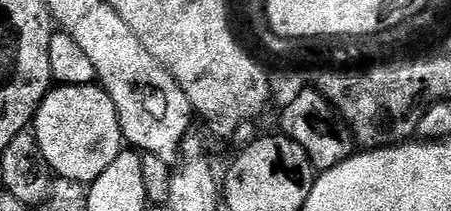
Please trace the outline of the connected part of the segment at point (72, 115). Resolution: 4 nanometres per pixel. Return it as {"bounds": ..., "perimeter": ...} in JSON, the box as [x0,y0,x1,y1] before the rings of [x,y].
{"bounds":[34,83,126,184],"perimeter":[[[63,83],[48,91],[46,97],[34,119],[34,133],[40,140],[41,147],[48,153],[48,162],[51,169],[60,177],[72,182],[91,184],[102,176],[107,168],[114,164],[114,160],[123,153],[126,144],[126,135],[121,126],[120,112],[115,100],[107,90],[95,83],[86,85],[72,85]]]}

